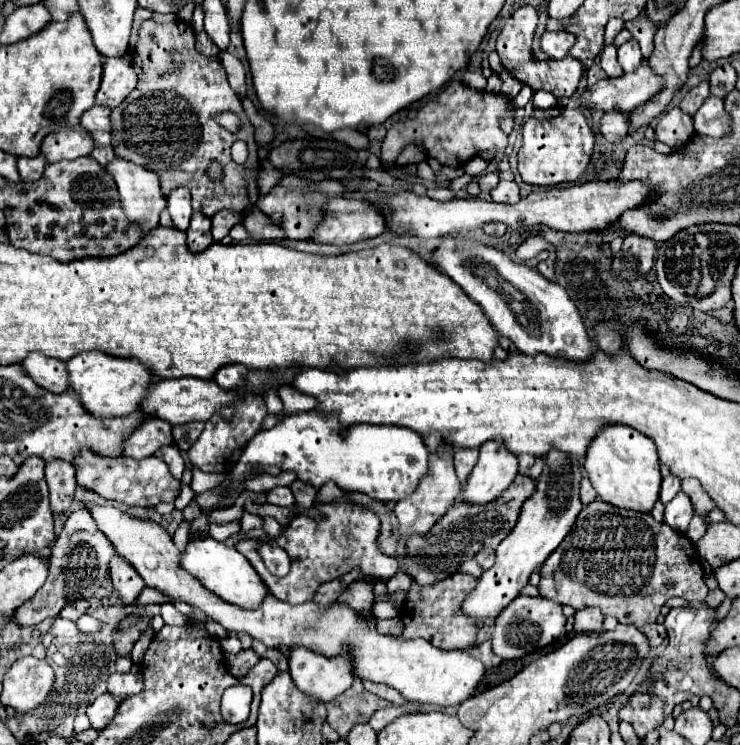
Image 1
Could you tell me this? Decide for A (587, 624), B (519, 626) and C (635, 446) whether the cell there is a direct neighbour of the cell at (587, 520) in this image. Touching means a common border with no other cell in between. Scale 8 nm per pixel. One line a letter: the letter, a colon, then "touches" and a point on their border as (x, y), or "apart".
A: touches (592, 606)
B: touches (550, 599)
C: touches (623, 508)

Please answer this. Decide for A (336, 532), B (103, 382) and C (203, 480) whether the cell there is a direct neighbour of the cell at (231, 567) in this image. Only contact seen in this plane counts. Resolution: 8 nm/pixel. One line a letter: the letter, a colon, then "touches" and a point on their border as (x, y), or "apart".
A: touches (252, 567)
B: apart
C: apart

